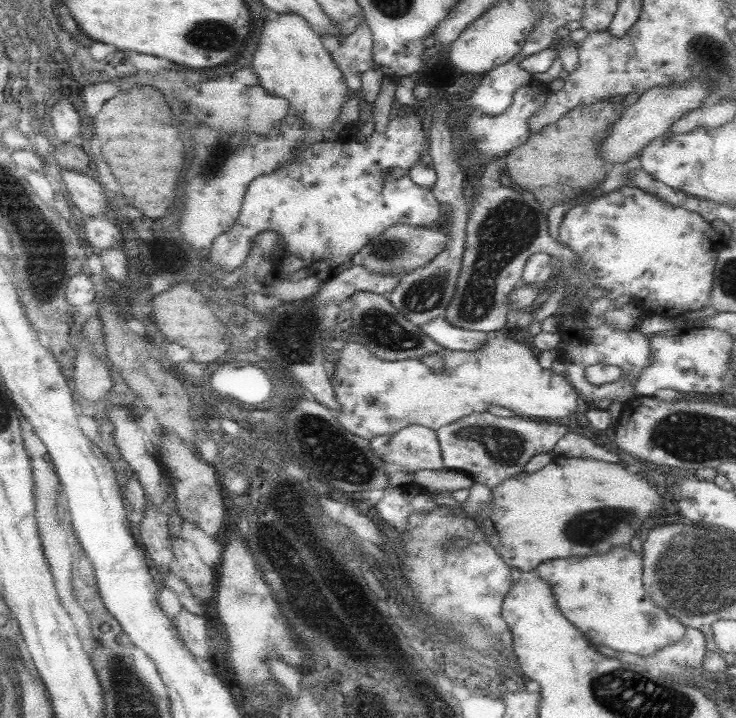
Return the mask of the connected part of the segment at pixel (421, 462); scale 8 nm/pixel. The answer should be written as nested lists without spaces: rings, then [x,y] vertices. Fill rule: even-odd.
[[[404,426],[389,436],[381,460],[401,466],[407,472],[444,470],[434,430],[424,426]]]

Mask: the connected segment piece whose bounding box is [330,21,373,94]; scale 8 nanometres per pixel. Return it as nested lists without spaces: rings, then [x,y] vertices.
[[[359,21],[355,29],[346,34],[339,46],[330,53],[339,71],[343,73],[343,81],[351,94],[360,90],[361,73],[369,69],[373,63],[371,36],[365,21]]]

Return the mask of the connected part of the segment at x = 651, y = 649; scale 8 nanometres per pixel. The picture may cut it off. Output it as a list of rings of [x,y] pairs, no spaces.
[[[627,545],[625,548],[615,548],[605,554],[540,562],[530,575],[547,584],[559,613],[563,614],[593,646],[601,645],[615,652],[629,652],[629,654],[647,657],[663,647],[667,648],[678,642],[686,630],[682,622],[668,615],[661,607],[657,607],[645,595],[642,586],[642,558],[640,554],[631,552],[631,548],[627,548]]]

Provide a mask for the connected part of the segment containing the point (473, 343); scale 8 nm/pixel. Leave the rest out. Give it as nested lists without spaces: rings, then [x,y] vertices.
[[[442,317],[431,319],[431,322],[419,326],[419,329],[440,348],[450,351],[477,350],[483,346],[483,342],[487,338],[487,333],[451,326]]]

